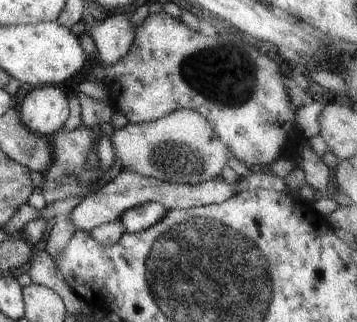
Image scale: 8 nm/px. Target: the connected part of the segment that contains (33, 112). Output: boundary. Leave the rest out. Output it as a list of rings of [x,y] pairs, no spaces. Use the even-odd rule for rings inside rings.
[[[40,86],[30,90],[18,111],[20,122],[41,137],[52,135],[62,128],[68,118],[68,99],[56,86]]]

